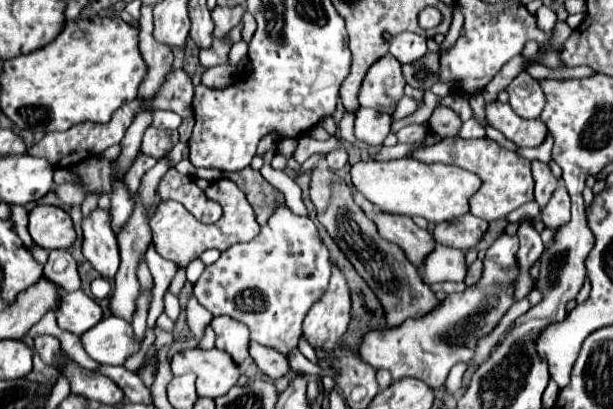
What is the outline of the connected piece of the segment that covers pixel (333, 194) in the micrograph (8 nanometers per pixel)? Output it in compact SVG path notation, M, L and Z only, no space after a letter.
M328 167L312 169L310 179L310 199L316 207L318 221L326 227L328 235L336 241L348 261L354 265L358 275L372 287L384 307L386 325L394 327L408 317L420 317L432 311L438 303L430 287L420 279L418 269L406 259L404 251L394 243L380 237L376 225L364 215L364 211L354 203L350 187Z

